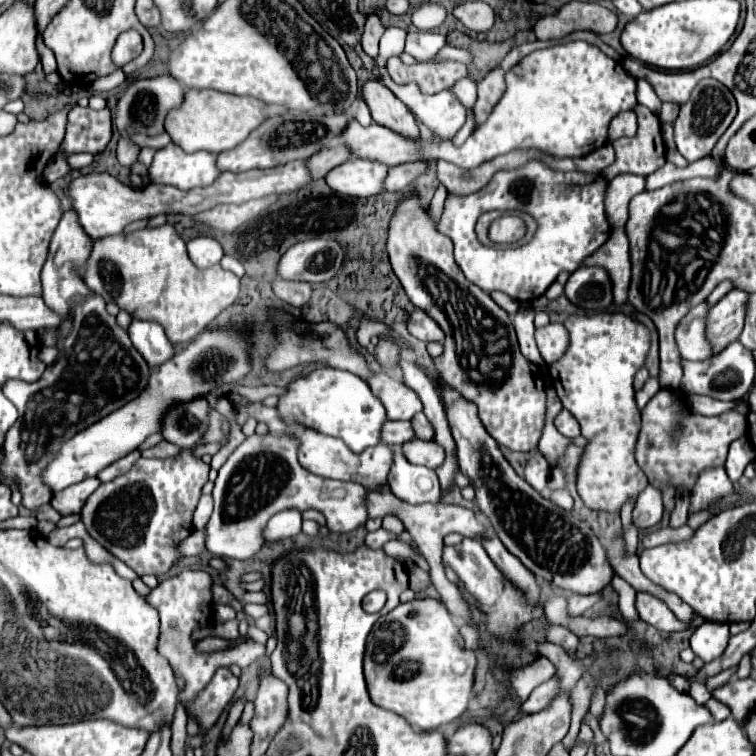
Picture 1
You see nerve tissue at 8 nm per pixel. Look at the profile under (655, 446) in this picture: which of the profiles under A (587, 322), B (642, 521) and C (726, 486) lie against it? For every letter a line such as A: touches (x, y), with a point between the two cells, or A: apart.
A: touches (635, 447)
B: touches (655, 486)
C: touches (702, 470)

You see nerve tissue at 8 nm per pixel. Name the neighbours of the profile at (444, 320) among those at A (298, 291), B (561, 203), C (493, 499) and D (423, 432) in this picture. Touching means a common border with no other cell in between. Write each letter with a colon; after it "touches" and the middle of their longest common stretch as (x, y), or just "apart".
A: apart
B: touches (457, 263)
C: touches (476, 411)
D: apart

